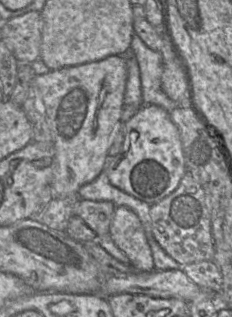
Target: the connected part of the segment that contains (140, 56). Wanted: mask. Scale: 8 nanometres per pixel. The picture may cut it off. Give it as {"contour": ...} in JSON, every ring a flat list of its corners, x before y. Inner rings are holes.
{"contour":[[137,34,132,35,130,50,136,56,141,80,142,103,154,104,170,112,178,106,161,88,164,63,160,52,150,49]]}

